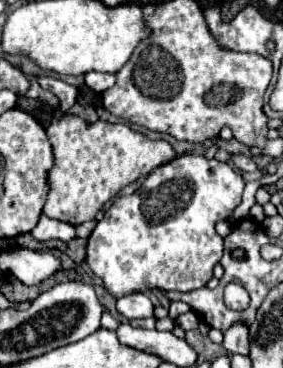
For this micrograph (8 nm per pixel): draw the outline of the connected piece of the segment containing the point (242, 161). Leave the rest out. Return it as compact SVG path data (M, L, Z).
M234 153L234 155L232 155L232 161L234 161L234 165L236 165L240 171L256 171L256 169L258 169L254 157L250 157L250 155Z

